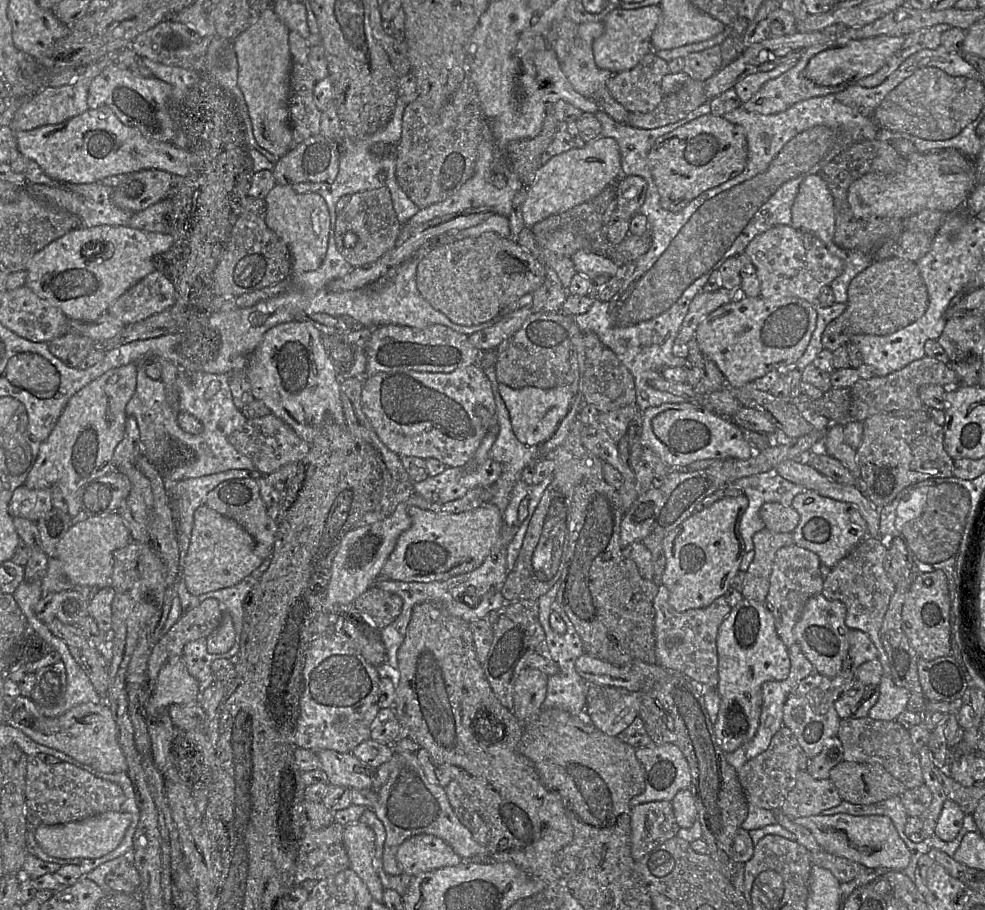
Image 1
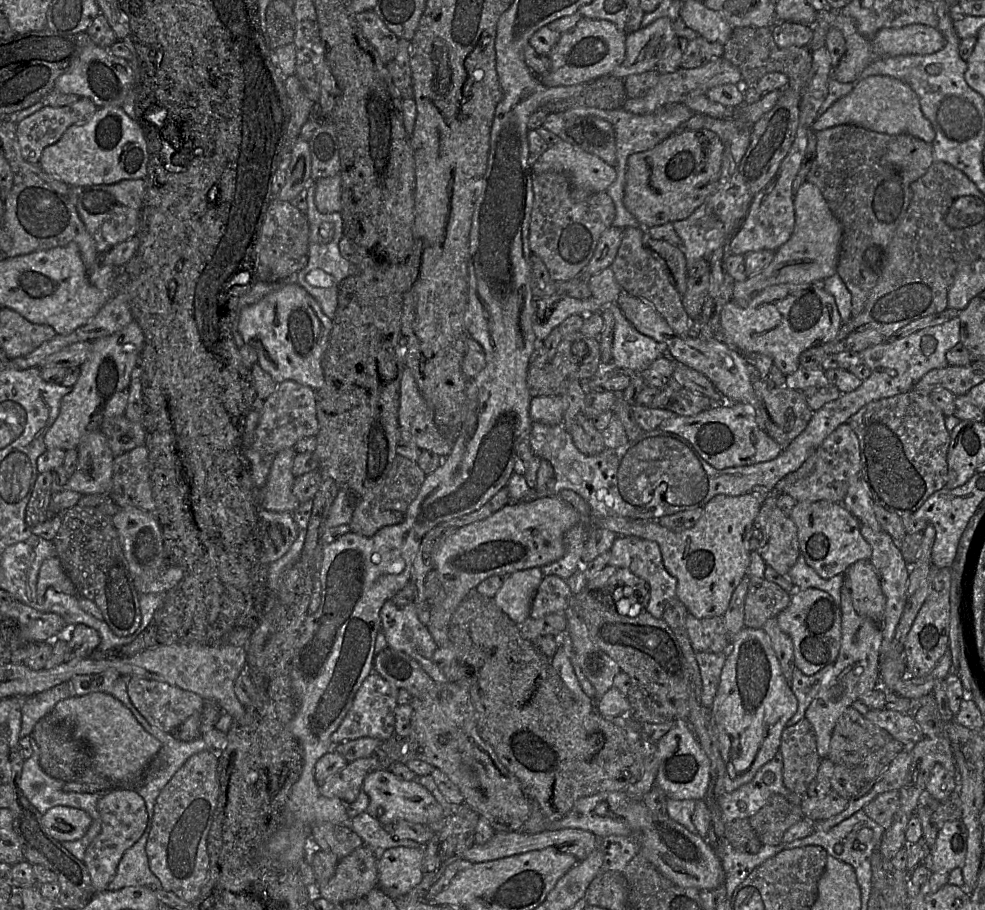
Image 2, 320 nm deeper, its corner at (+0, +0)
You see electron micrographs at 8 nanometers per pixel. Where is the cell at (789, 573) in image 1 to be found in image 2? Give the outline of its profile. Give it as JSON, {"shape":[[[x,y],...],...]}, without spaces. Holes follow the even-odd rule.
{"shape":[[[777,617],[766,621],[763,629],[768,634],[772,647],[779,660],[782,674],[791,686],[792,673],[795,667],[794,646],[791,637],[783,632],[777,622]]]}

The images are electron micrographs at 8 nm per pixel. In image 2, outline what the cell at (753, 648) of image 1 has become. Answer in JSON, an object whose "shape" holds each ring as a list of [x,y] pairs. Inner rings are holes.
{"shape":[[[743,627],[730,642],[711,706],[719,751],[725,765],[726,792],[733,792],[750,782],[757,771],[775,756],[787,721],[796,710],[797,699],[782,674],[768,634],[763,628]]]}

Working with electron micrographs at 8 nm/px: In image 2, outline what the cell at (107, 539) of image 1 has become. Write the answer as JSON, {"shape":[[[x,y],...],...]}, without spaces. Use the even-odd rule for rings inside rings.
{"shape":[[[57,555],[44,560],[38,573],[38,593],[44,594],[48,588],[53,588],[56,592],[80,596]]]}

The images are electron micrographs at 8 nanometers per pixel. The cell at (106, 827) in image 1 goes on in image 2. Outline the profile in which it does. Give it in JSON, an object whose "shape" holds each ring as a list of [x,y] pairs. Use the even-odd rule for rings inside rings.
{"shape":[[[55,806],[42,817],[46,831],[57,841],[75,841],[81,839],[91,825],[91,817],[83,810]]]}

